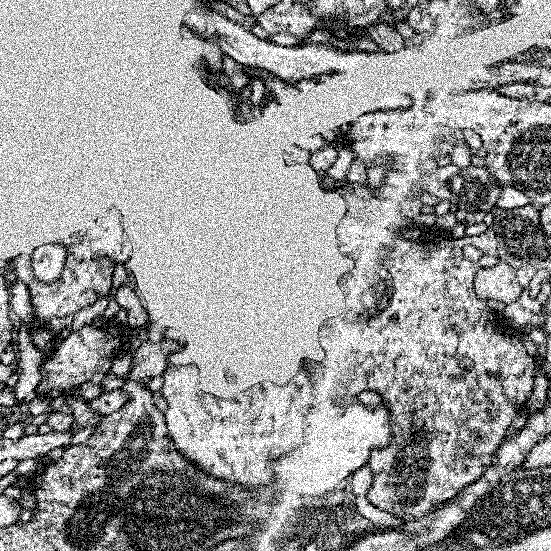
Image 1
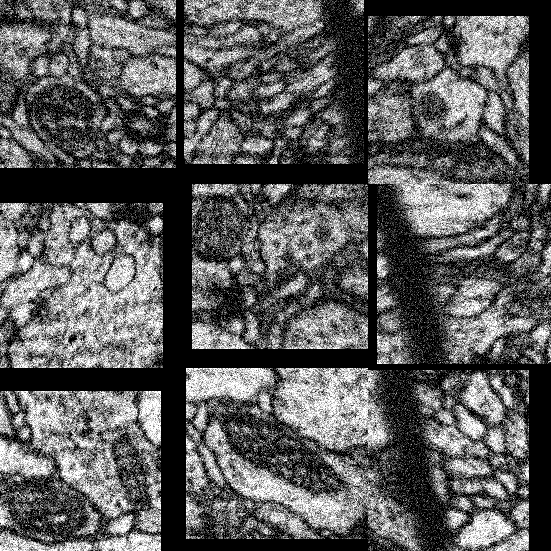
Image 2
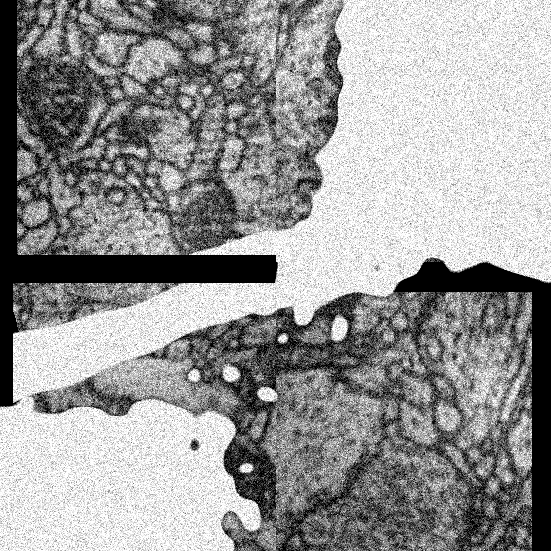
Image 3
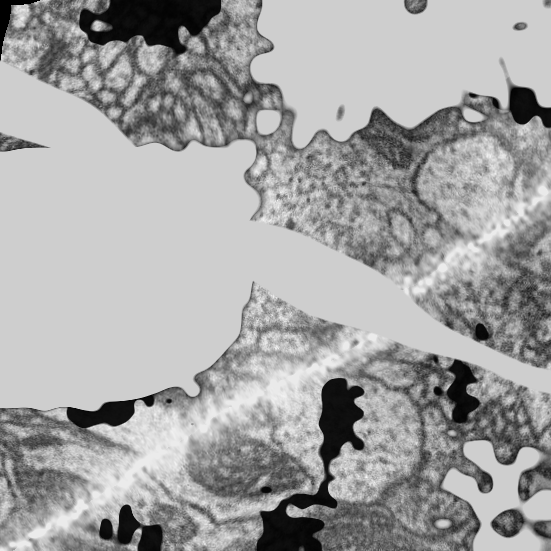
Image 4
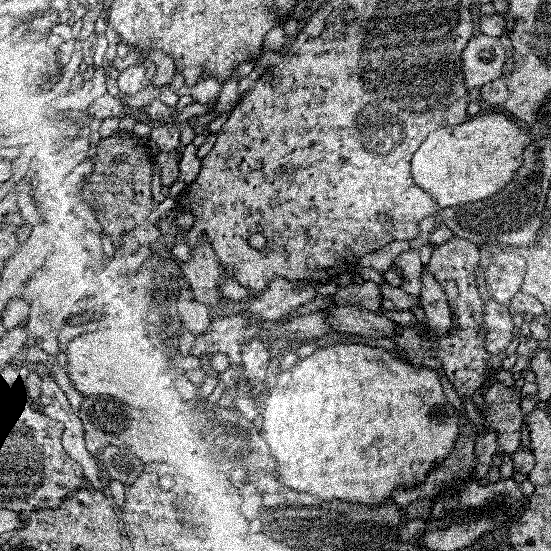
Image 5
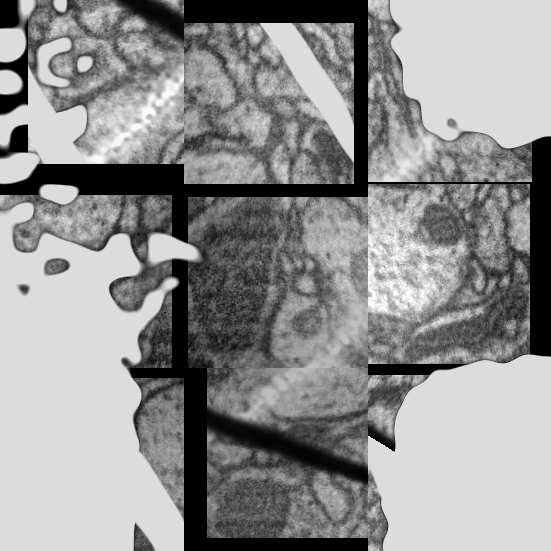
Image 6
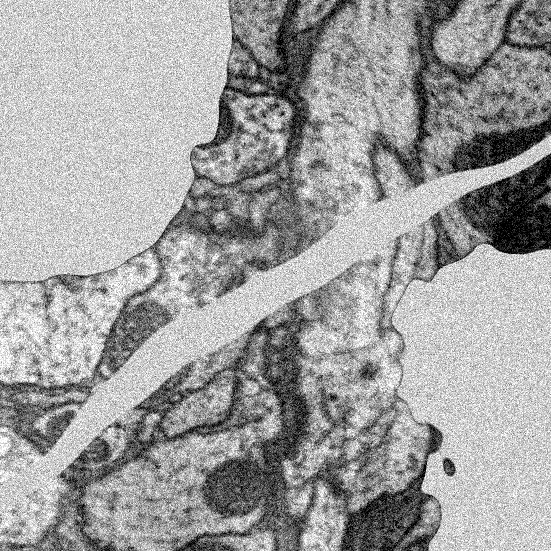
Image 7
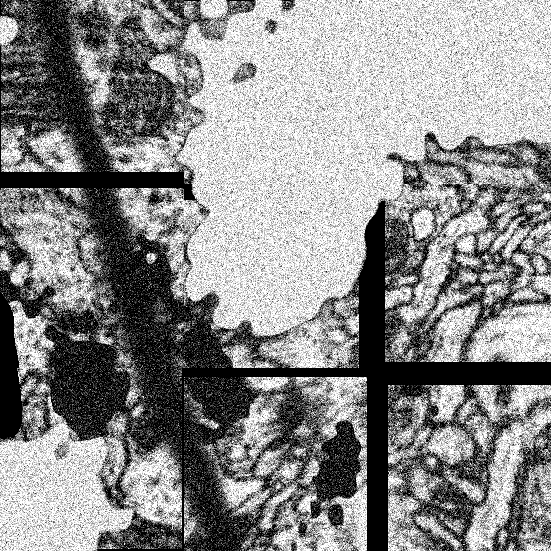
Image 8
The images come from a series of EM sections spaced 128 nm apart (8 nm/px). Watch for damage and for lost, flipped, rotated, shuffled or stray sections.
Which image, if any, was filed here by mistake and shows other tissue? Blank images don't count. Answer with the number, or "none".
7

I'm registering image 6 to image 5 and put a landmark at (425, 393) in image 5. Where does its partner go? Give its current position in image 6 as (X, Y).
(420, 201)

